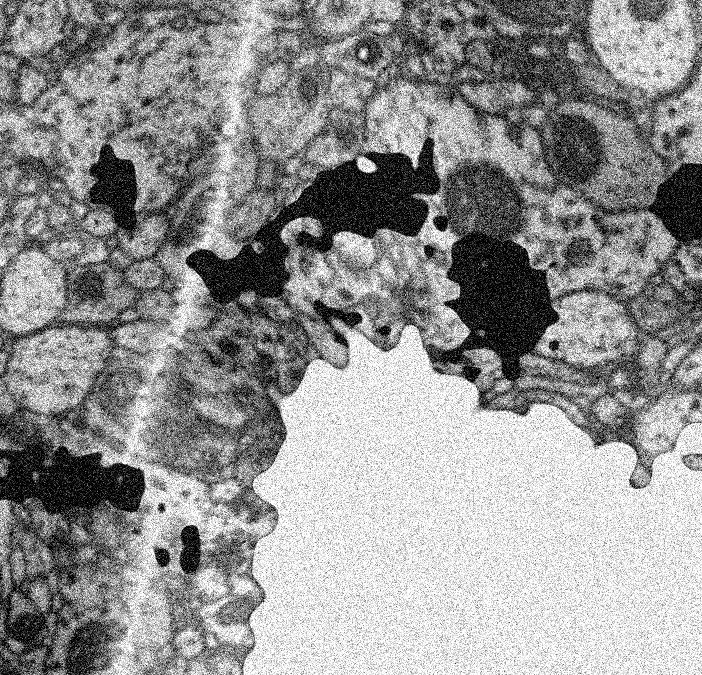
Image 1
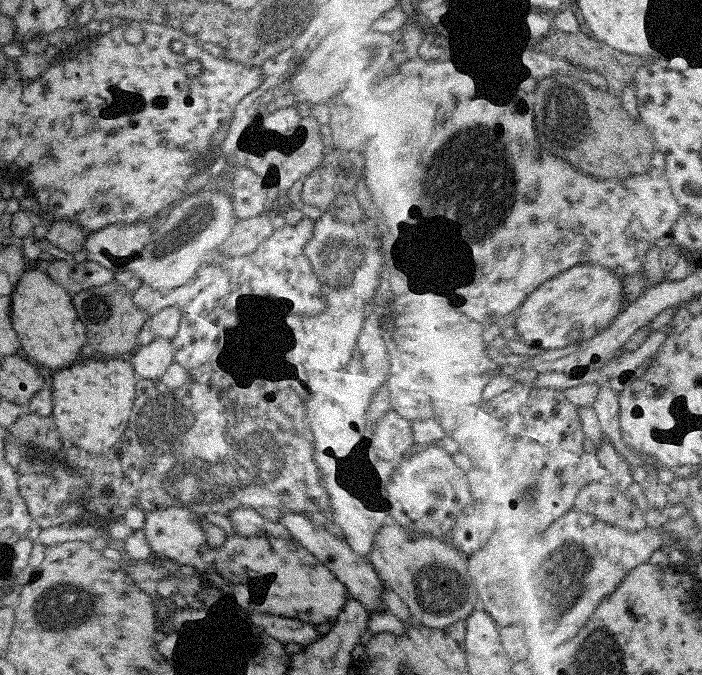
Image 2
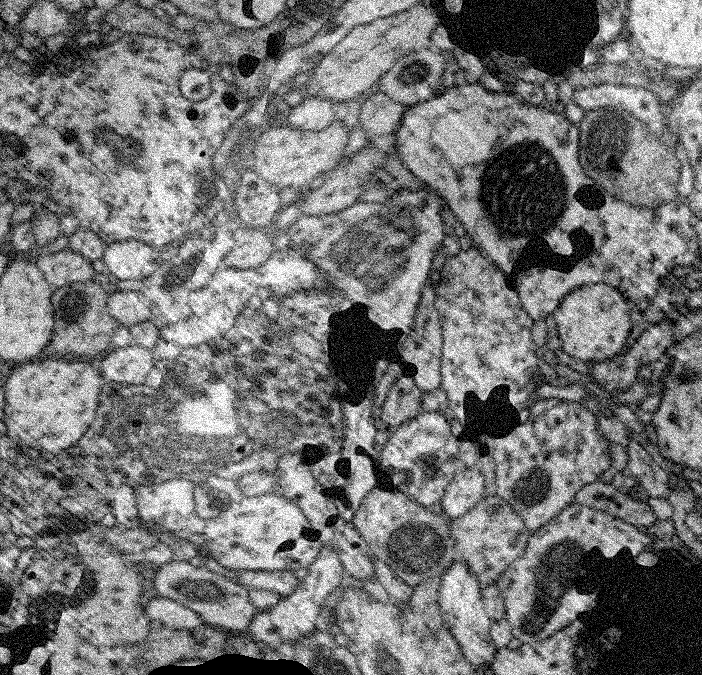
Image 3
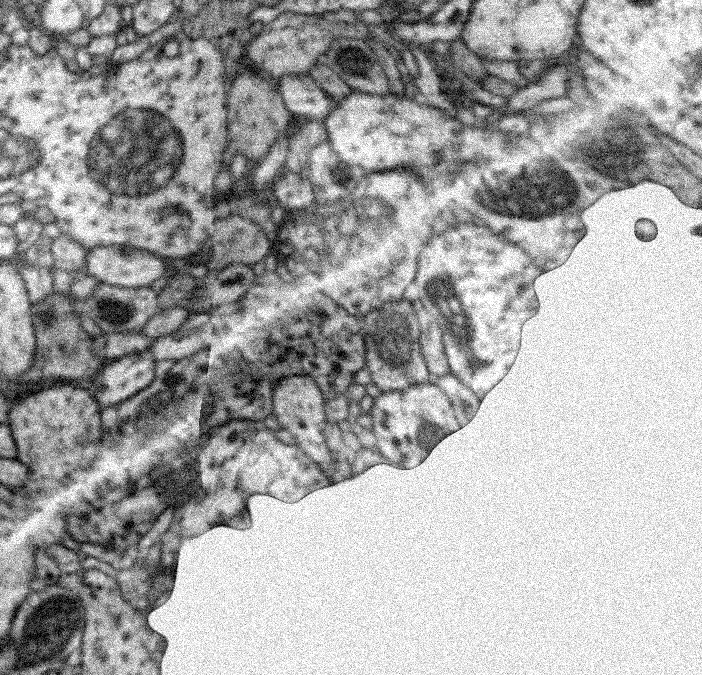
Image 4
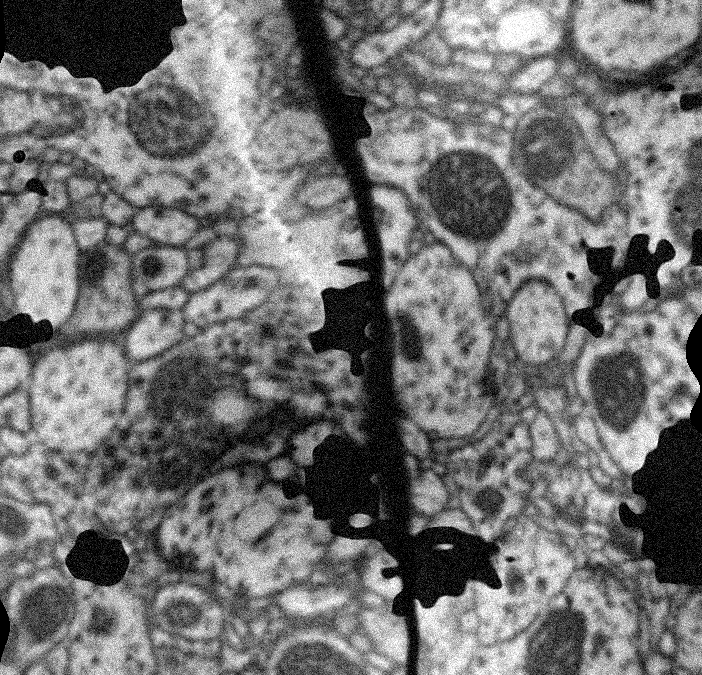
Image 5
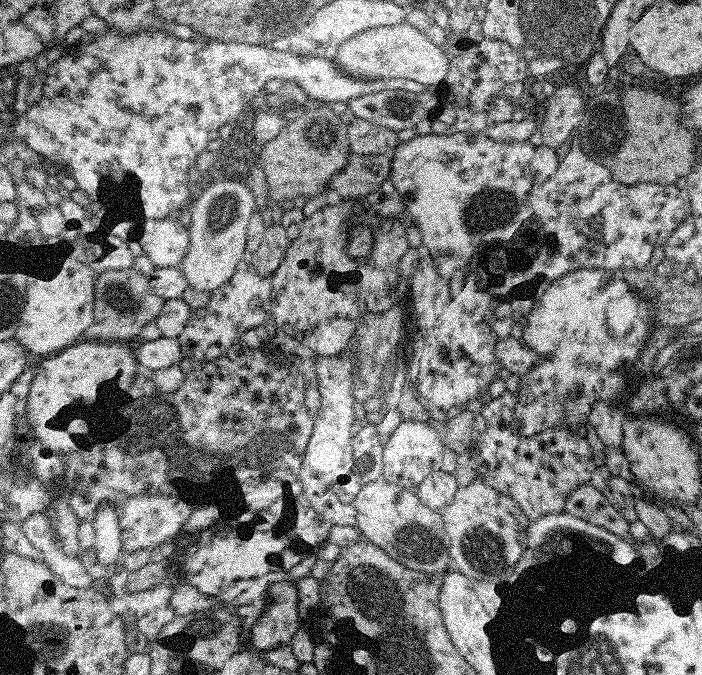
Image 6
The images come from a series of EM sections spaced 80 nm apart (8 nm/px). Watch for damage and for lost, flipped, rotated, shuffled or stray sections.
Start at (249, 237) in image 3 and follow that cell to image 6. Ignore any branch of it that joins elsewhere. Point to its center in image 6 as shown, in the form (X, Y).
(269, 258)

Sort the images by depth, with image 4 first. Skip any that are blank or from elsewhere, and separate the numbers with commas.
4, 5, 3, 2, 1, 6

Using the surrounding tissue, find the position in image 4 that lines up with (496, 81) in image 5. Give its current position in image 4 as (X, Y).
(519, 85)

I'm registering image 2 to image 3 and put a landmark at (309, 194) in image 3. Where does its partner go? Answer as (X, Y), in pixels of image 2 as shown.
(295, 188)

